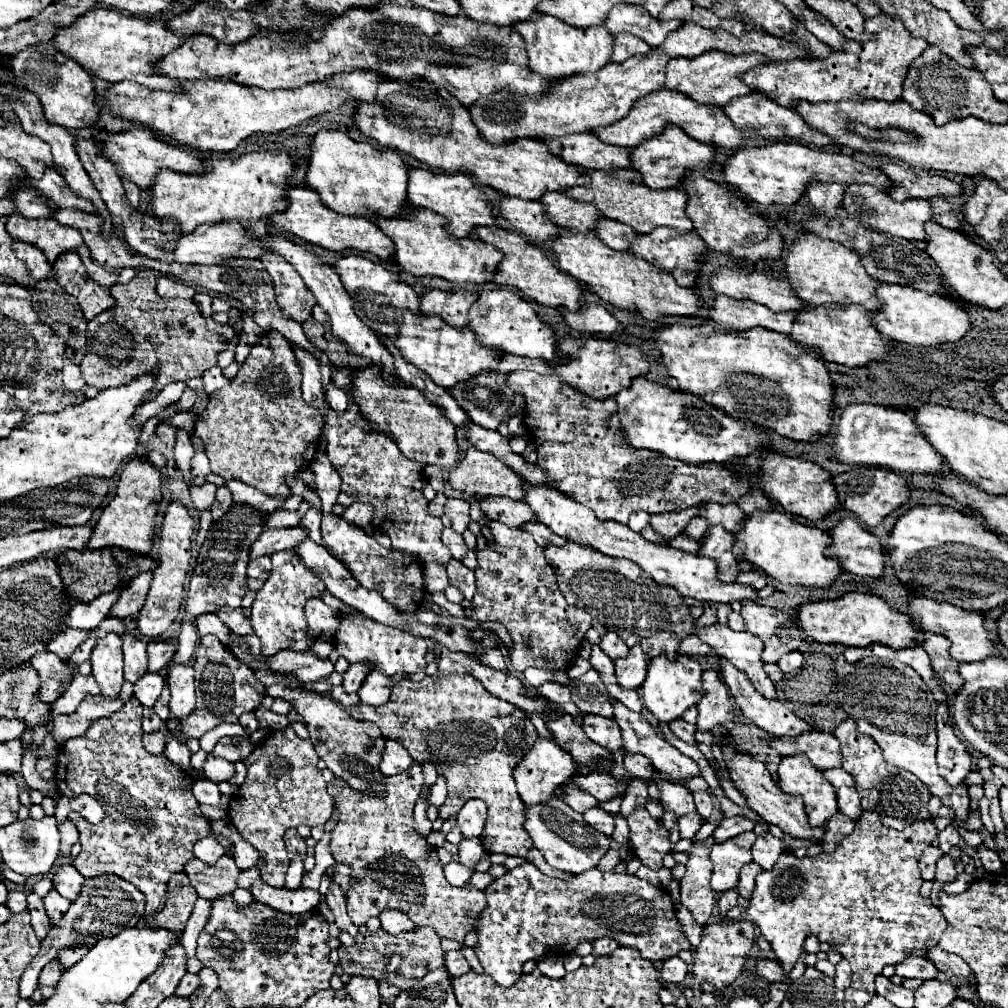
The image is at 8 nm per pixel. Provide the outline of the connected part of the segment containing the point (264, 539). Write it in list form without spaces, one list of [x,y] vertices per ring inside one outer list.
[[[302,525],[288,527],[288,529],[270,529],[260,535],[260,541],[256,541],[250,549],[250,557],[262,557],[272,555],[274,551],[290,549],[298,545],[302,539],[308,537],[308,531]]]

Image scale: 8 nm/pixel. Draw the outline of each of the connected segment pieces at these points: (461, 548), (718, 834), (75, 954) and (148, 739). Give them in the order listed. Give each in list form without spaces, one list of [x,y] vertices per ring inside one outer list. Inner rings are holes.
[[[444,529],[442,531],[442,543],[450,549],[450,553],[452,553],[454,559],[462,559],[468,553],[468,547],[466,547],[462,535],[456,533],[454,529]]]
[[[724,817],[722,823],[714,831],[714,841],[720,843],[720,841],[736,837],[736,835],[740,835],[744,831],[752,831],[754,825],[756,825],[754,819],[746,819],[746,817],[730,817],[728,819],[728,817]]]
[[[80,945],[80,947],[66,947],[58,953],[58,961],[60,961],[60,967],[66,971],[70,967],[74,967],[94,945]]]
[[[160,731],[144,733],[144,737],[142,737],[142,745],[144,745],[144,749],[146,749],[148,753],[152,753],[152,755],[160,755],[160,753],[164,753],[164,749],[166,749],[166,735],[160,733]]]

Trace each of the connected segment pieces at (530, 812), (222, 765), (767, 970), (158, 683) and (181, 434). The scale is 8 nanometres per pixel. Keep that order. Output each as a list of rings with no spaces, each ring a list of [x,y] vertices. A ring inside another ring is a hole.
[[[550,797],[548,801],[540,805],[526,807],[524,829],[530,835],[530,839],[534,841],[536,849],[544,855],[550,867],[556,867],[568,873],[576,873],[576,875],[586,869],[596,867],[602,855],[608,851],[608,843],[610,843],[610,837],[604,837],[600,831],[588,825],[580,813],[572,811],[558,797]]]
[[[208,753],[204,765],[202,765],[202,771],[208,775],[210,781],[226,781],[234,775],[234,763],[228,763],[224,761],[222,757],[216,757],[212,753]]]
[[[762,959],[756,963],[756,975],[768,983],[790,983],[788,975],[772,959]]]
[[[146,673],[134,683],[134,697],[140,701],[142,707],[154,707],[156,699],[160,697],[164,687],[164,677],[158,673]]]
[[[176,429],[176,465],[184,473],[184,481],[190,487],[194,485],[194,481],[190,477],[190,459],[192,459],[192,455],[194,455],[194,449],[192,449],[188,433],[184,429]]]

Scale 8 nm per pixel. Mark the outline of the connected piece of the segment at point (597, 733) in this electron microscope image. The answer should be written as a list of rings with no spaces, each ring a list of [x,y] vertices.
[[[584,715],[582,729],[590,741],[596,741],[598,745],[608,747],[610,753],[622,751],[622,755],[626,755],[622,741],[620,741],[620,729],[618,729],[616,721],[608,719],[608,717],[600,717],[600,715]]]

